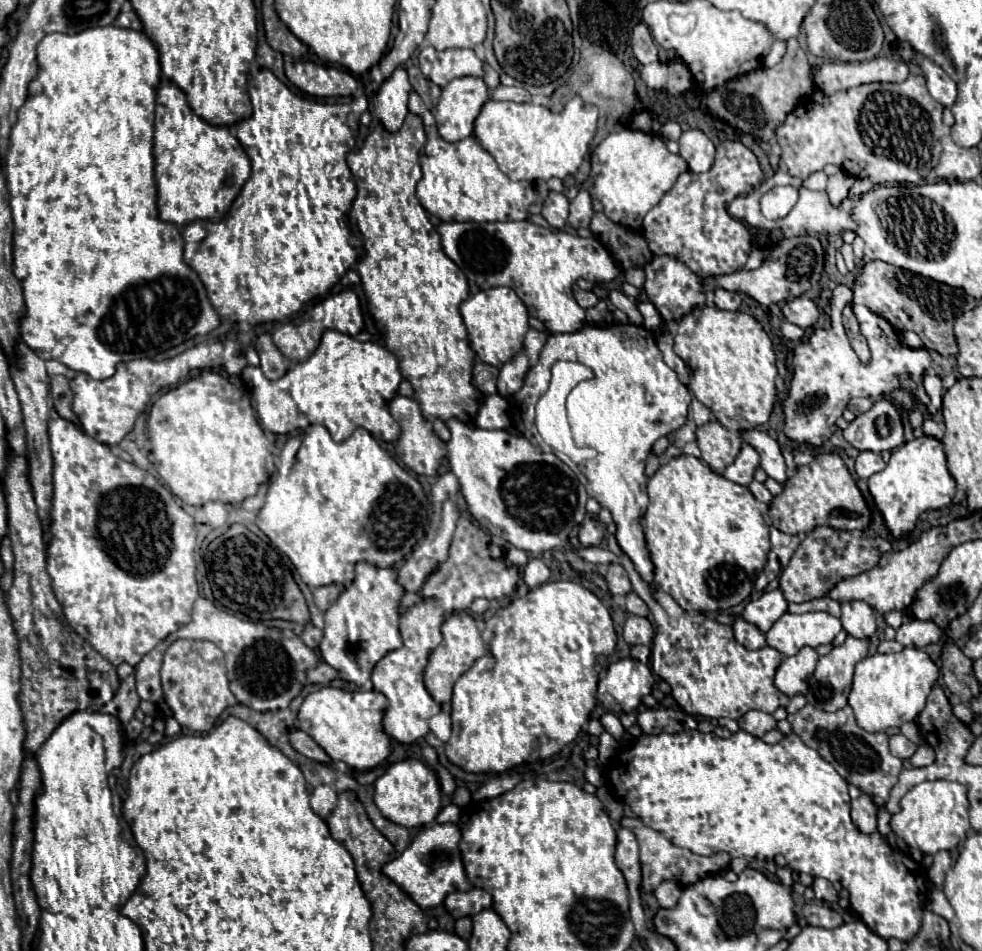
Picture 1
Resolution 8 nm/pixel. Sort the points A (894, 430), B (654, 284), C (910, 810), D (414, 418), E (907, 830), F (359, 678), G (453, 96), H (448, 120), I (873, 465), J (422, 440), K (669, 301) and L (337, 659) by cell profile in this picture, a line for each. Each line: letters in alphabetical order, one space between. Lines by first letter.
A
B K
C E
D J
F L
G H
I

